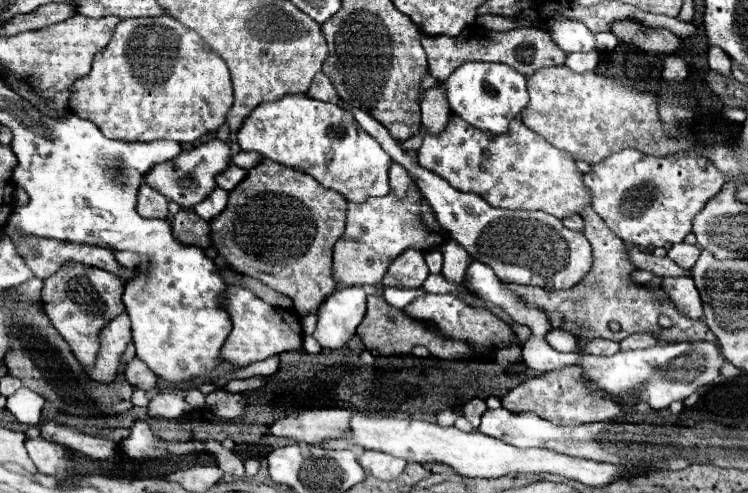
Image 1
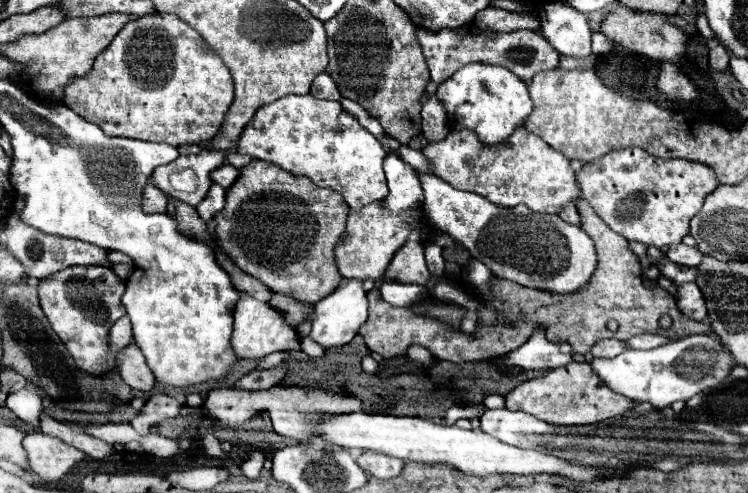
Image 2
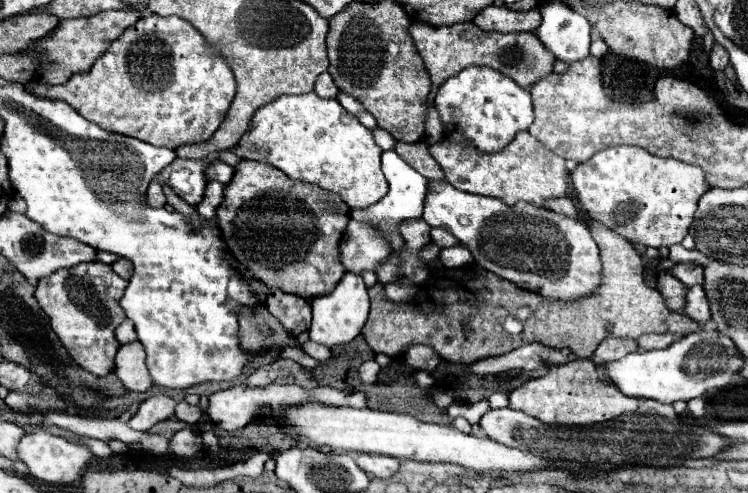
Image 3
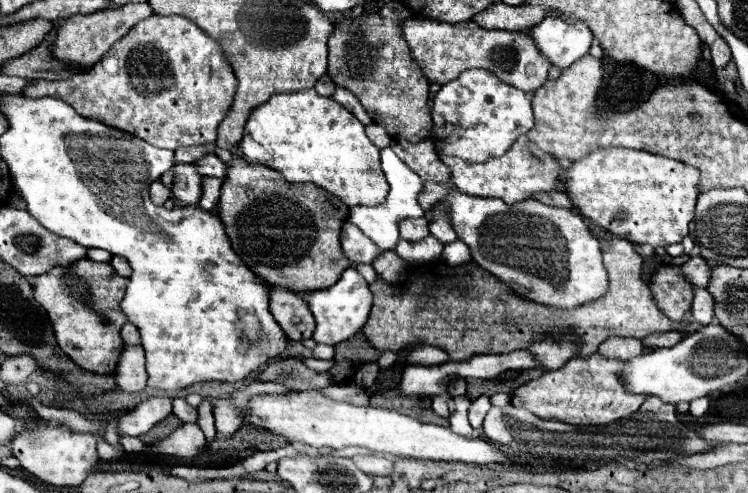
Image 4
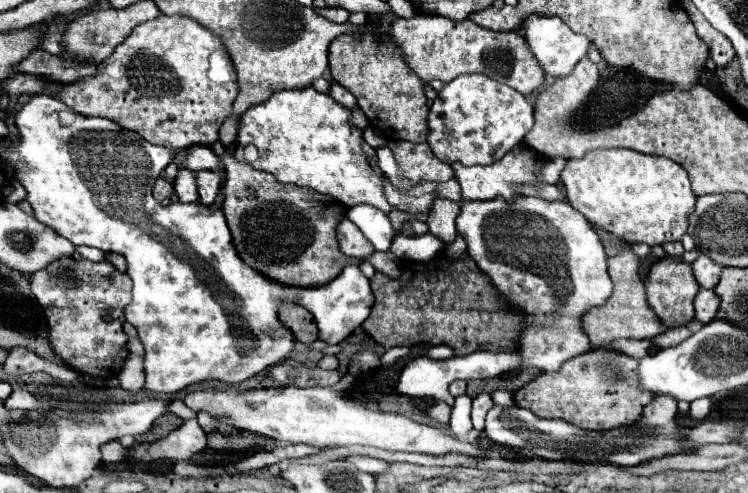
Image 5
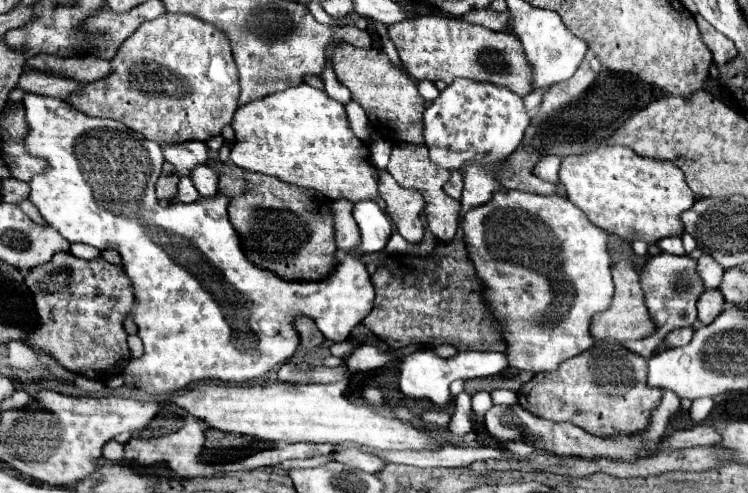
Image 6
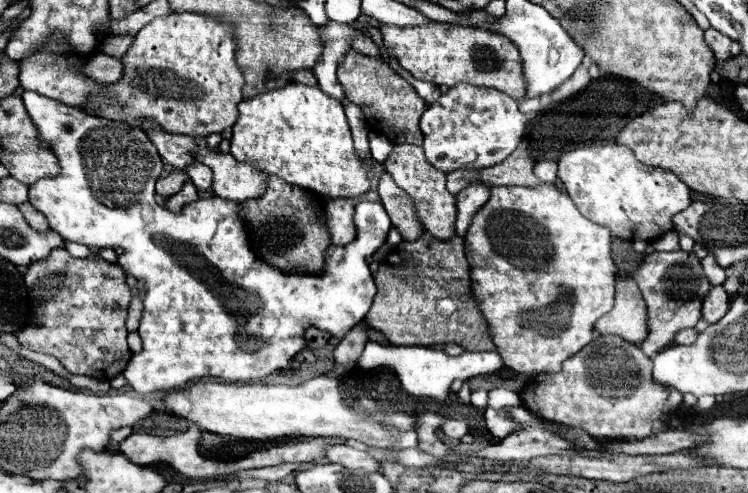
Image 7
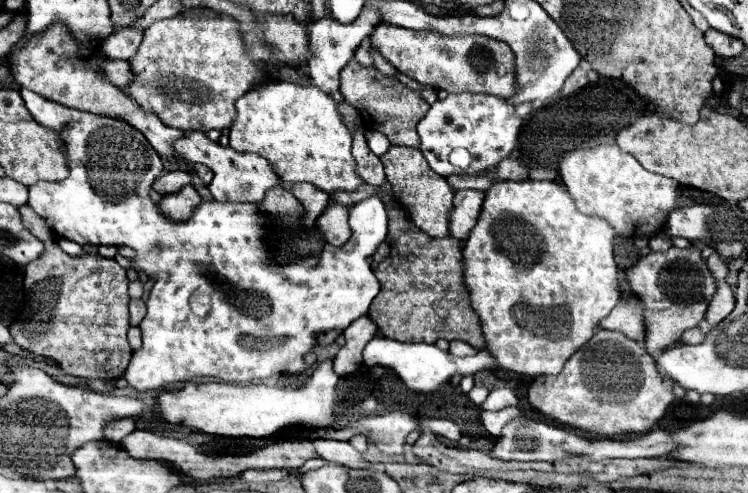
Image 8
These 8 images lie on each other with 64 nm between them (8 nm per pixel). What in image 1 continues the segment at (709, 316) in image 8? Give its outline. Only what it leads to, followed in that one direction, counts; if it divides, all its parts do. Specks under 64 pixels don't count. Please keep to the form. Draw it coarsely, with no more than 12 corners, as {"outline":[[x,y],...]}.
{"outline":[[662,276],[662,290],[686,316],[702,318],[690,276]]}

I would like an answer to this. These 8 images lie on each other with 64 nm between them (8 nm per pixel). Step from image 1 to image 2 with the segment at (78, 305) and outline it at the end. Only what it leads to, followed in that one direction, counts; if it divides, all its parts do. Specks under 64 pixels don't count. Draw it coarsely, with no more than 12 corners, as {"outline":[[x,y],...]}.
{"outline":[[68,266],[38,286],[76,364],[102,370],[126,284],[104,266]]}

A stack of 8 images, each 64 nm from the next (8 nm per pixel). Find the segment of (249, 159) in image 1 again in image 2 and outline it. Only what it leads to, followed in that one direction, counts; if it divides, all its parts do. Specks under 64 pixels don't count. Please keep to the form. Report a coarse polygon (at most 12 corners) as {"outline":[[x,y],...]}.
{"outline":[[226,152],[226,162],[242,170],[252,158],[240,152]]}

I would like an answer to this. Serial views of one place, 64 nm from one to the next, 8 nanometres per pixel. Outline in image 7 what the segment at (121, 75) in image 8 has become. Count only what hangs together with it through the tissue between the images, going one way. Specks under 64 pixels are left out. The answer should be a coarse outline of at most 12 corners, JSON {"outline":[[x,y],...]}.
{"outline":[[92,54],[80,68],[98,84],[122,76],[118,58]]}

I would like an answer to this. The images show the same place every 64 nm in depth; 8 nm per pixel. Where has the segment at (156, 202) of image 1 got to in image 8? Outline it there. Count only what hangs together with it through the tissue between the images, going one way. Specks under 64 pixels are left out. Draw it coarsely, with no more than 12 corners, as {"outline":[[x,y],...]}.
{"outline":[[184,170],[162,174],[154,190],[162,196],[174,194],[192,182]]}

